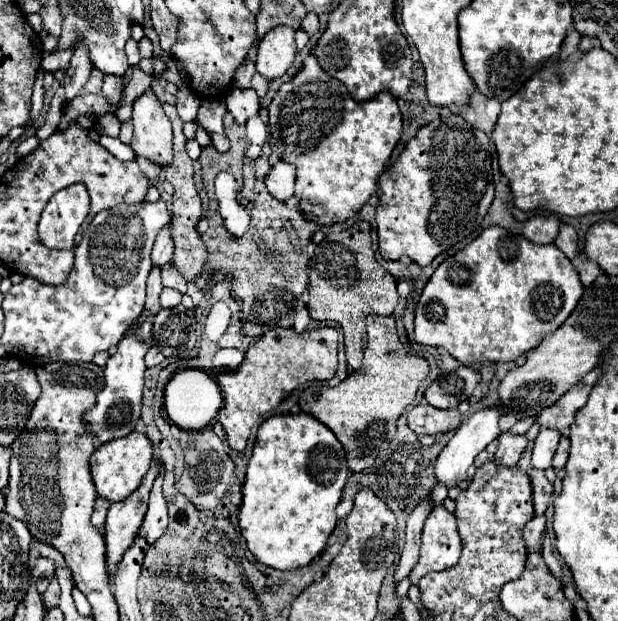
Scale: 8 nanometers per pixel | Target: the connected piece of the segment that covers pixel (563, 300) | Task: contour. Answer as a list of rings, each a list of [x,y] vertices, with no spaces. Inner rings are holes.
[[[492,225],[488,229],[484,229],[474,241],[464,247],[464,251],[458,251],[454,257],[448,257],[446,261],[440,263],[440,267],[434,271],[434,275],[430,277],[430,281],[426,283],[420,301],[416,305],[416,321],[414,321],[414,341],[420,345],[432,345],[432,347],[444,347],[454,359],[458,359],[464,365],[472,365],[472,363],[484,363],[484,361],[516,361],[520,355],[526,355],[528,351],[532,351],[534,347],[540,345],[540,341],[544,339],[546,333],[556,331],[572,313],[572,309],[576,307],[578,299],[582,297],[582,283],[578,279],[578,273],[574,271],[570,259],[556,247],[556,245],[536,245],[532,241],[528,241],[526,237],[518,235],[518,233],[510,233],[500,225]]]

